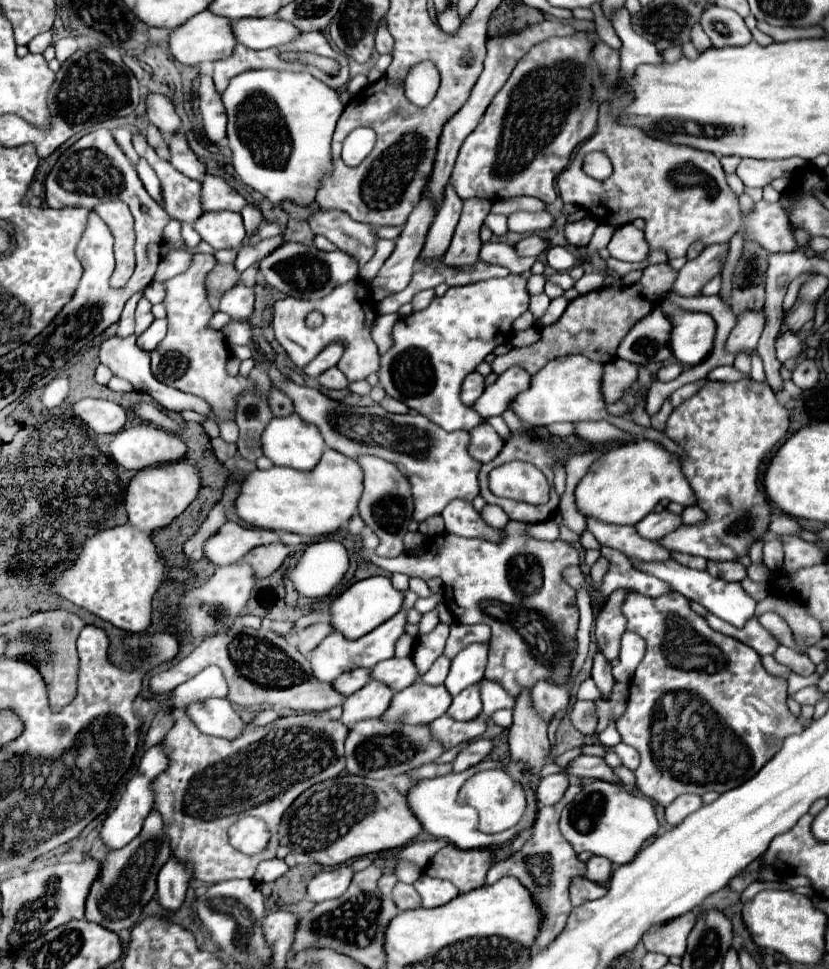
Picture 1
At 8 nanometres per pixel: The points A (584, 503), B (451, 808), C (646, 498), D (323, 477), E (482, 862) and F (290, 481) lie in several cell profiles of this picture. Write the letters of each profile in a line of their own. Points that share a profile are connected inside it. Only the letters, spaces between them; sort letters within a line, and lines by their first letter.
A C
B
D F
E

